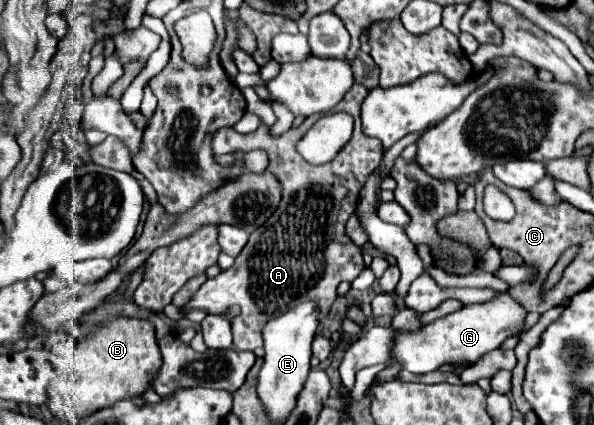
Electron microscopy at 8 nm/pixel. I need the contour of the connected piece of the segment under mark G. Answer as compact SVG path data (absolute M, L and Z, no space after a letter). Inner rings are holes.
M500 293L488 303L464 305L460 311L440 317L418 331L396 331L388 365L400 365L402 369L420 375L436 371L442 365L476 363L484 353L498 349L506 337L522 333L524 315L526 311L508 293Z

